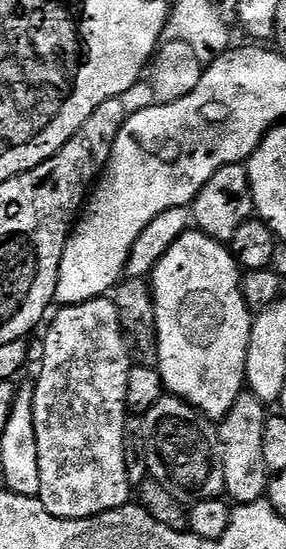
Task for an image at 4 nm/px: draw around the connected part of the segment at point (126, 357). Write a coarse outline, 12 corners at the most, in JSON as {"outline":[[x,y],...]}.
{"outline":[[114,300],[50,318],[33,385],[39,501],[133,497],[132,367]]}

